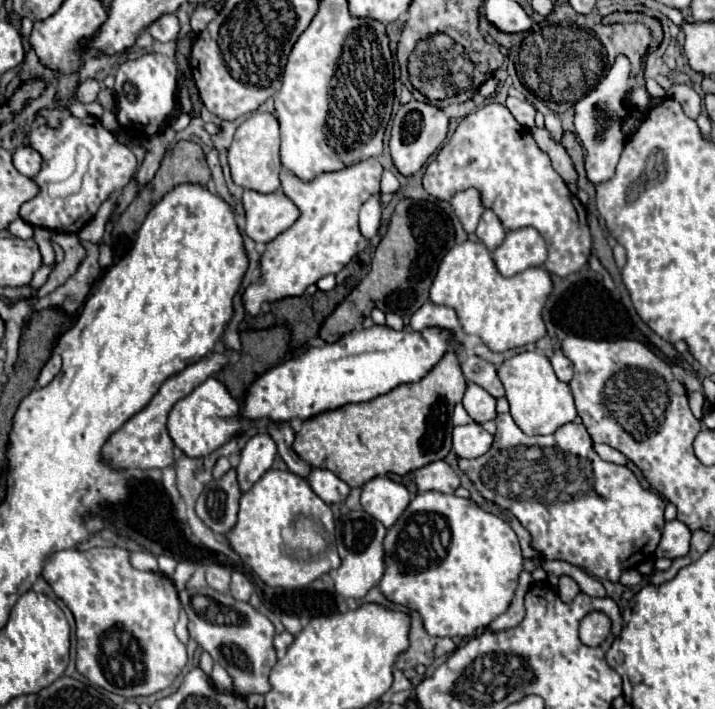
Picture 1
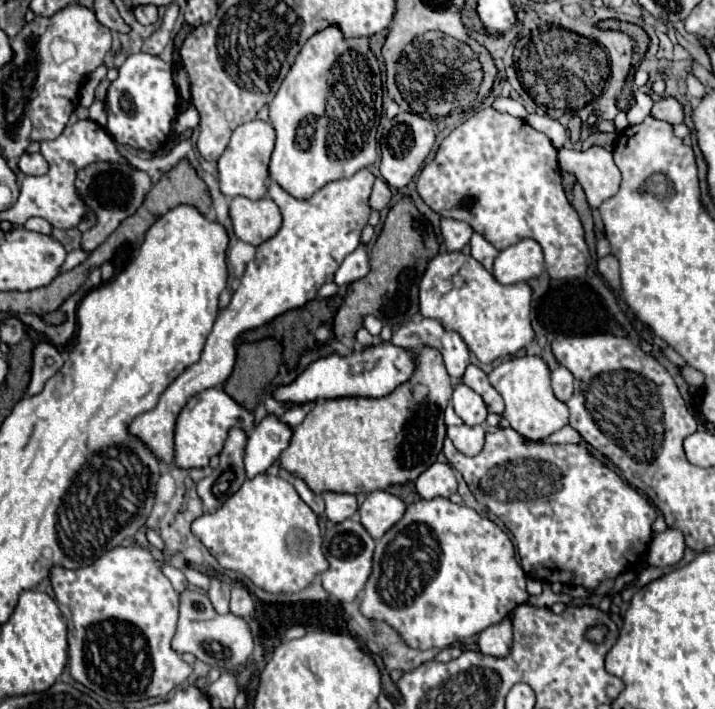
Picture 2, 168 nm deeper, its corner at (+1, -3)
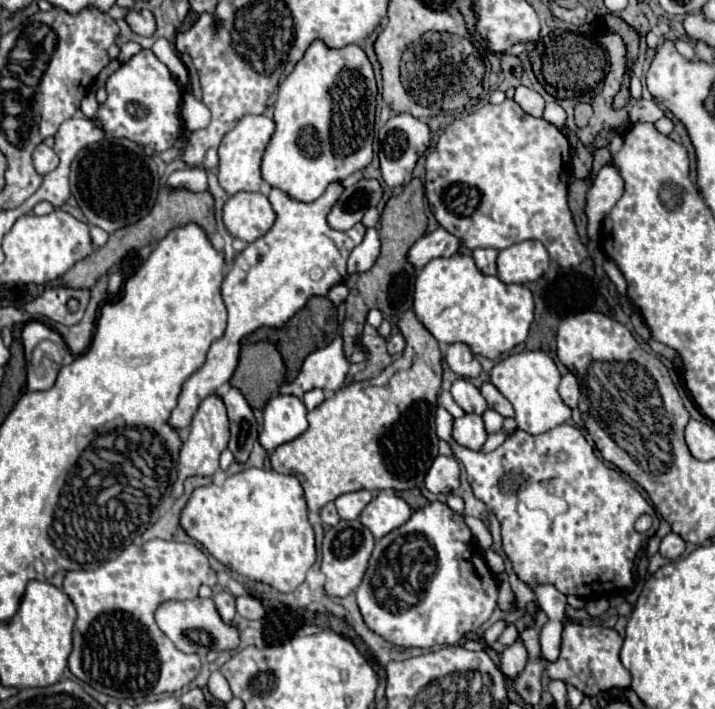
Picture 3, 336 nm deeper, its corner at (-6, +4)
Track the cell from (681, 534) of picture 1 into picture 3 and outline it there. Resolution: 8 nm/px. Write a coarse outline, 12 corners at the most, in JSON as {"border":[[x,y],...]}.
{"border":[[674,532],[660,542],[660,554],[676,560],[686,550],[684,540]]}

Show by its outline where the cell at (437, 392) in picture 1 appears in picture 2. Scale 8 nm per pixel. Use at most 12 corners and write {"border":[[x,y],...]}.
{"border":[[425,347],[381,399],[319,401],[281,467],[315,493],[415,481],[453,395]]}

